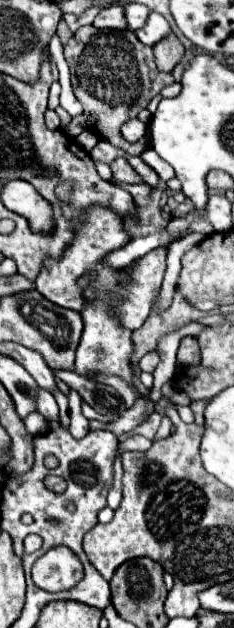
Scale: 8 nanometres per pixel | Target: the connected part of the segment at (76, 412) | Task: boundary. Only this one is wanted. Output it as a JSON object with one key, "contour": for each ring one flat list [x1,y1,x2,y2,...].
{"contour":[[72,390,70,392,70,396,68,396,68,402,70,402,70,418,72,418,72,422,70,422,70,434,78,440,78,438,84,438,88,432,90,432,90,428,88,428,88,420,84,418,84,414,82,414,82,410,80,410,80,396]]}

